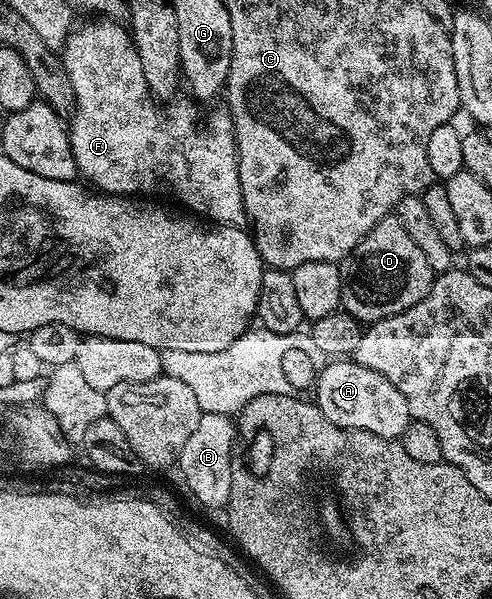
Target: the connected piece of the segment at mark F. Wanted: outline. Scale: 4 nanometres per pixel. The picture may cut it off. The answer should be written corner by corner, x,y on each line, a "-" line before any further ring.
97,16
92,20
94,22
85,22
82,26
81,23
74,25
59,54
73,89
73,123
70,121
67,129
78,175
103,194
149,196
153,186
158,186
161,190
170,190
186,206
182,206
186,211
202,219
226,226
244,223
245,205
237,171
237,137
229,113
224,109
215,111
206,120
204,130
197,123
198,107
192,101
173,100
164,110
161,107
164,105
158,104
145,86
143,64
132,34
112,17

